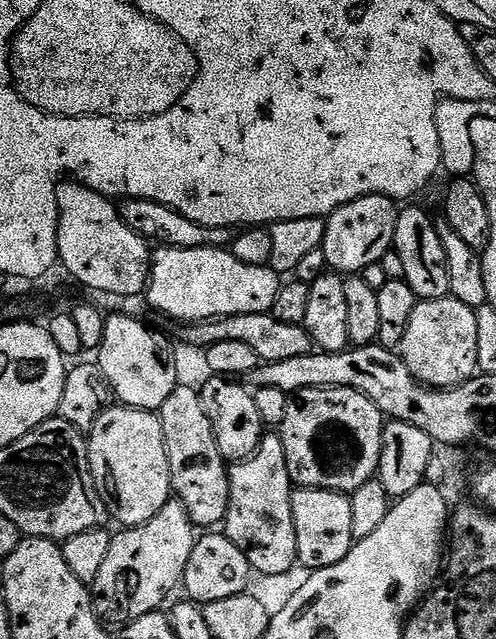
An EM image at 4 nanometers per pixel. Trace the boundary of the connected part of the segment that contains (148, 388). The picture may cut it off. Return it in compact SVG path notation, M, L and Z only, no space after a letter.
M109 313L105 317L98 364L102 372L106 372L106 380L110 380L113 395L123 405L136 410L159 412L178 385L176 354L171 340L128 314Z

